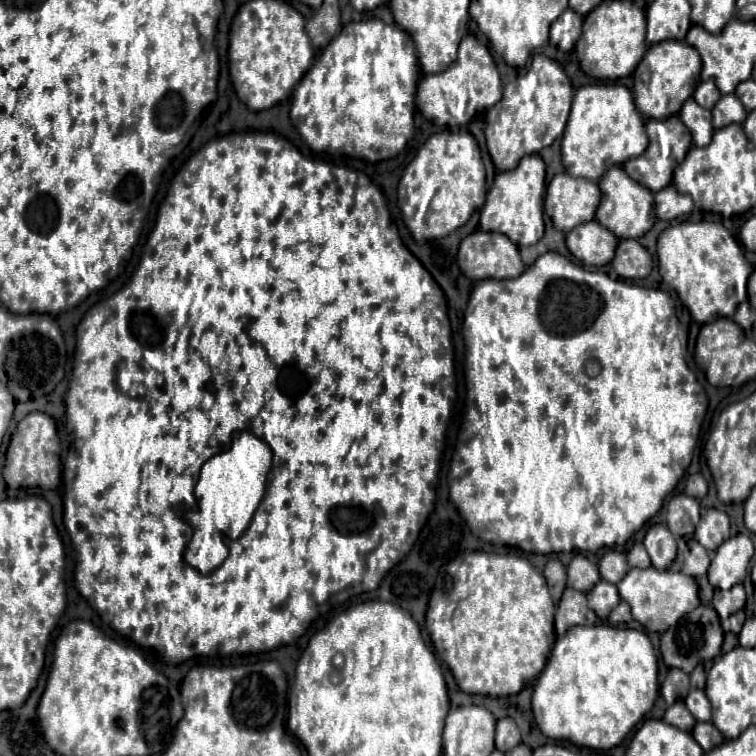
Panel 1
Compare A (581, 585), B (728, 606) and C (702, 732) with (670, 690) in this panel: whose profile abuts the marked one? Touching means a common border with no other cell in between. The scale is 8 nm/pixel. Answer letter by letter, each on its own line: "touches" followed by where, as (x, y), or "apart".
A: apart
B: apart
C: apart

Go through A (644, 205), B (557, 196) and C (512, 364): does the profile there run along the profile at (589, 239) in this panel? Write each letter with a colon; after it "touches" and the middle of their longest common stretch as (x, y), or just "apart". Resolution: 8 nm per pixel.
A: touches (607, 228)
B: touches (580, 225)
C: touches (589, 267)

